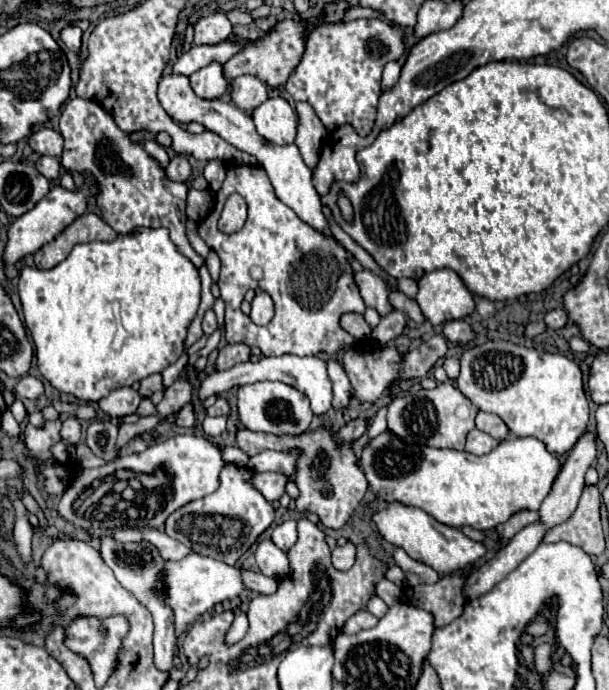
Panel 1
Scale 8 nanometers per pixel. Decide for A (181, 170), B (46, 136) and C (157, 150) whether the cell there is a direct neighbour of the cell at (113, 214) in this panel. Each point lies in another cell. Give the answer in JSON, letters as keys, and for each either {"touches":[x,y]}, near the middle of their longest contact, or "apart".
{"A":{"touches":[172,178]},"B":{"touches":[62,142]},"C":{"touches":[151,155]}}

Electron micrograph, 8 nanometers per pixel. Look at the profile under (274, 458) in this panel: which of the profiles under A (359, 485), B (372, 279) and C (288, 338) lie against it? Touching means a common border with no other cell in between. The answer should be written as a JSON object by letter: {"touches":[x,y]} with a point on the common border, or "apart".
{"A":{"touches":[283,450]},"B":"apart","C":"apart"}

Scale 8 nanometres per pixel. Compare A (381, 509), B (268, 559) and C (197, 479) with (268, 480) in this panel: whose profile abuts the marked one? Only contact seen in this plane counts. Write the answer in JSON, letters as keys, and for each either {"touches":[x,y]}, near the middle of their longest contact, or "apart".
{"A":"apart","B":"apart","C":"apart"}

